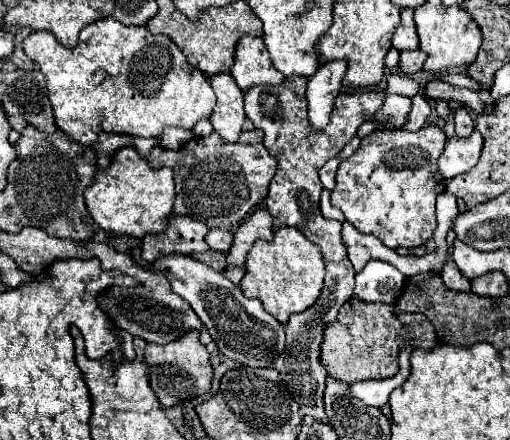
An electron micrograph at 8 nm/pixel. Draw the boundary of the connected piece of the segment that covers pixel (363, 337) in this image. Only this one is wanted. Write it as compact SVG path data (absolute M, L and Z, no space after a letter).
M350 298L340 308L336 322L324 328L324 340L320 344L320 364L326 368L328 376L344 384L392 378L398 372L398 354L404 346L436 346L432 324L424 314L402 312L400 316L396 316L394 304L376 304Z

